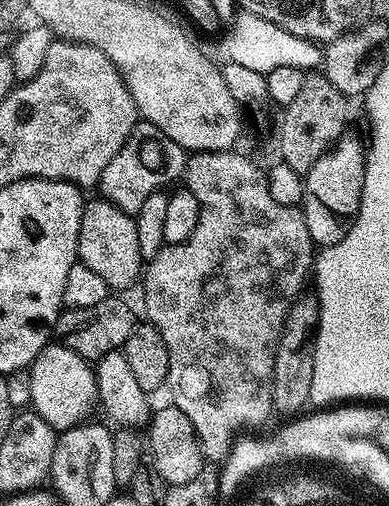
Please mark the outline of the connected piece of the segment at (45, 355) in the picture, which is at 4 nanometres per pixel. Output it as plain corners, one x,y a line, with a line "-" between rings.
50,344
35,356
32,366
28,367
30,378
31,410
37,413
56,432
80,426
90,417
98,405
97,375
94,367
81,358
71,348
60,344

